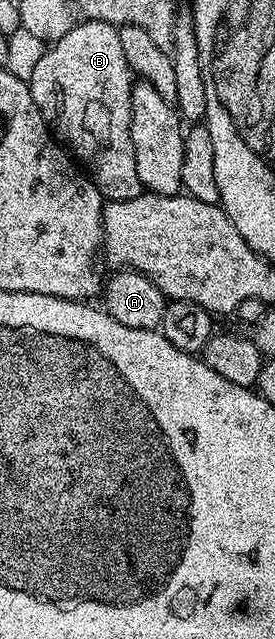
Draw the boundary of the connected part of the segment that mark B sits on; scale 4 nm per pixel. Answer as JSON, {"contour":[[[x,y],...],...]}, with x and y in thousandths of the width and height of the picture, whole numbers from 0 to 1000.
{"contour":[[[291,31],[218,64],[164,77],[120,106],[105,131],[120,161],[135,161],[156,185],[193,192],[211,219],[309,260],[364,305],[389,315],[498,311],[498,305],[524,300],[524,293],[498,274],[476,216],[484,116],[455,92],[455,74],[440,74],[433,45],[378,33]]]}

